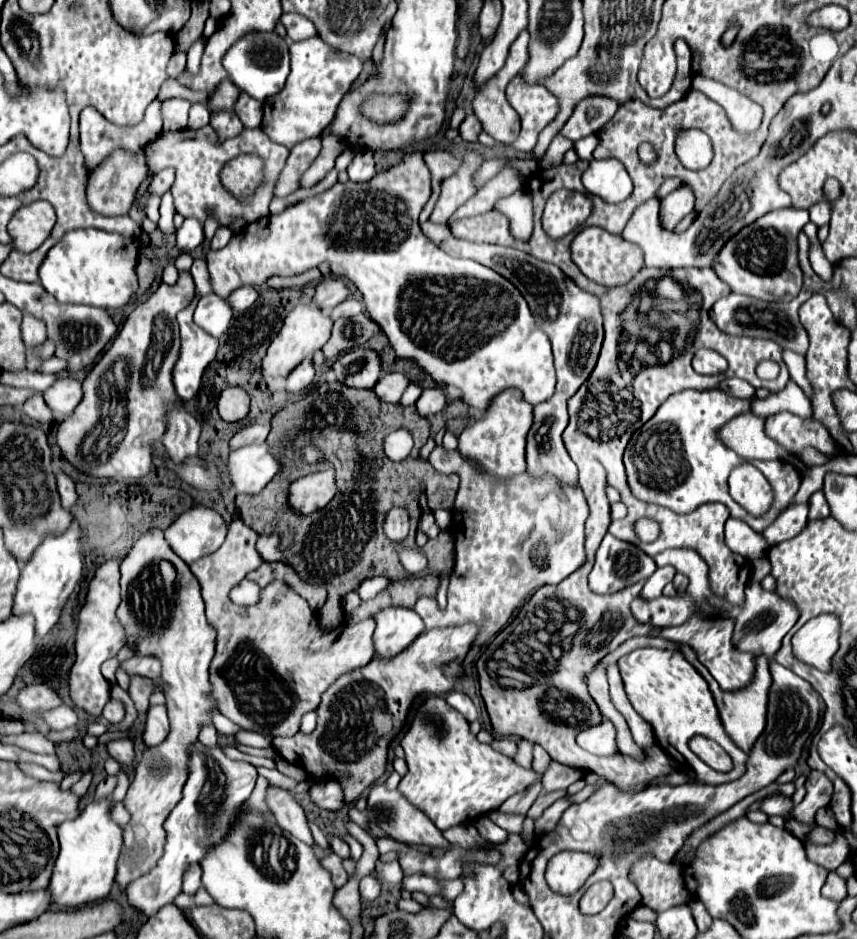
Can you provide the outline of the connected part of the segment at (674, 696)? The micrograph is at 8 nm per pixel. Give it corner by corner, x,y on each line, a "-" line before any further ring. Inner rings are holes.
637,648
623,658
619,658
619,670
621,678
625,682
625,692
633,708
641,718
645,718
653,730
655,738
659,738
661,746
680,765
689,766
695,770
699,782
707,784
721,784
729,780
737,780
745,774
745,762
747,754
739,750
733,740
723,730
723,724
717,716
717,708
713,702
713,696
709,692
707,682
703,676
683,658
679,650
661,650
661,648
-
701,734
705,738
717,740
719,746
733,758
733,770
727,774
719,774
713,768
709,768
705,762
701,762
685,744
677,744
675,738
689,738

